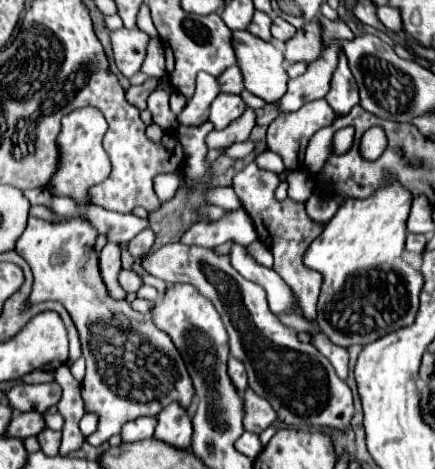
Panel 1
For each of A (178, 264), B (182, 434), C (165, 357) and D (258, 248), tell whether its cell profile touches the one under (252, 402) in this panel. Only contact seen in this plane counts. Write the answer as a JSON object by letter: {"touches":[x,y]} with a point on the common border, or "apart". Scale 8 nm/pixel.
{"A":{"touches":[265,399]},"B":"apart","C":"apart","D":"apart"}

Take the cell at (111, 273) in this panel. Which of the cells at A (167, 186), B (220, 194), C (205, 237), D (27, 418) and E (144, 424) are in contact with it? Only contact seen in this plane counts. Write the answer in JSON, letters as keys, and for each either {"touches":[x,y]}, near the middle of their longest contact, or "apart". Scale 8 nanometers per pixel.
{"A":"apart","B":"apart","C":"apart","D":"apart","E":"apart"}

